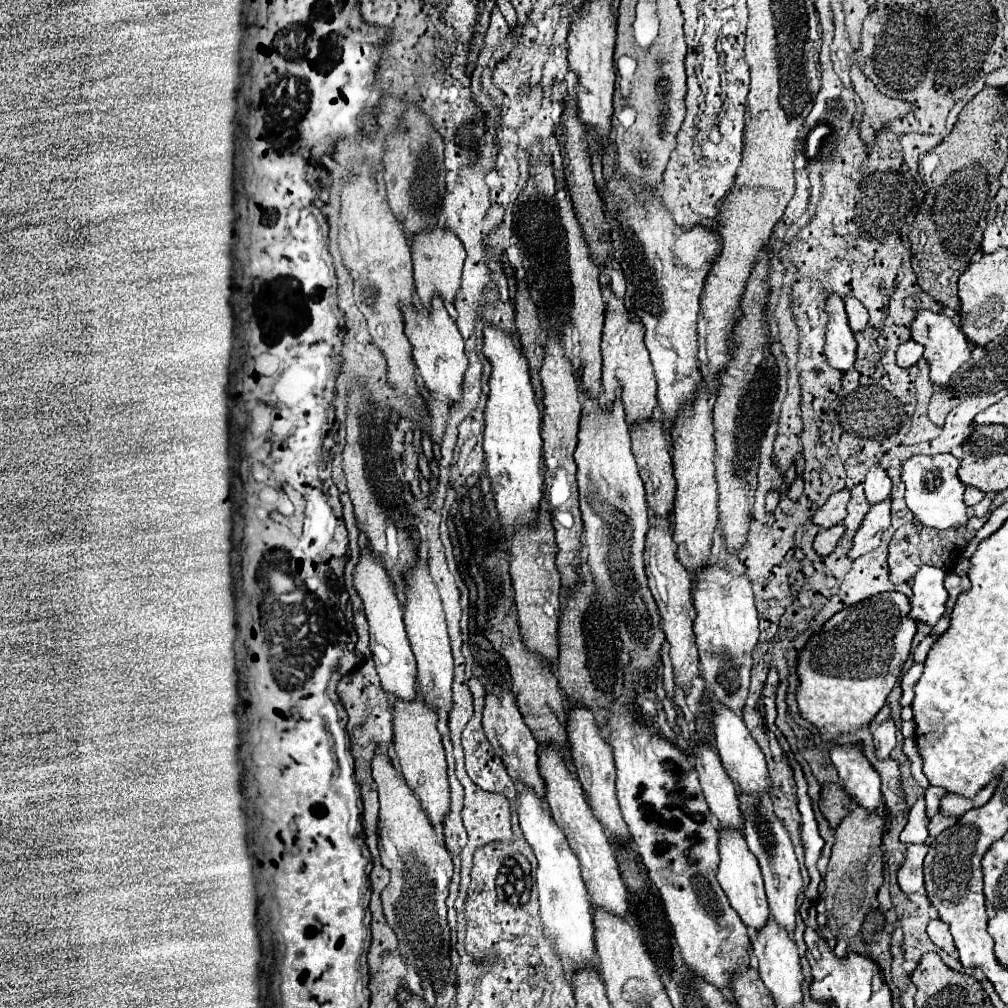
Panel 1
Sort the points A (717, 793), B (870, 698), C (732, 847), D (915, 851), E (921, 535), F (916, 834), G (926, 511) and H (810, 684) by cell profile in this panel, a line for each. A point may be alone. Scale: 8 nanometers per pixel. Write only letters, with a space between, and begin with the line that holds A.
A
B H
C
D
E
F
G

